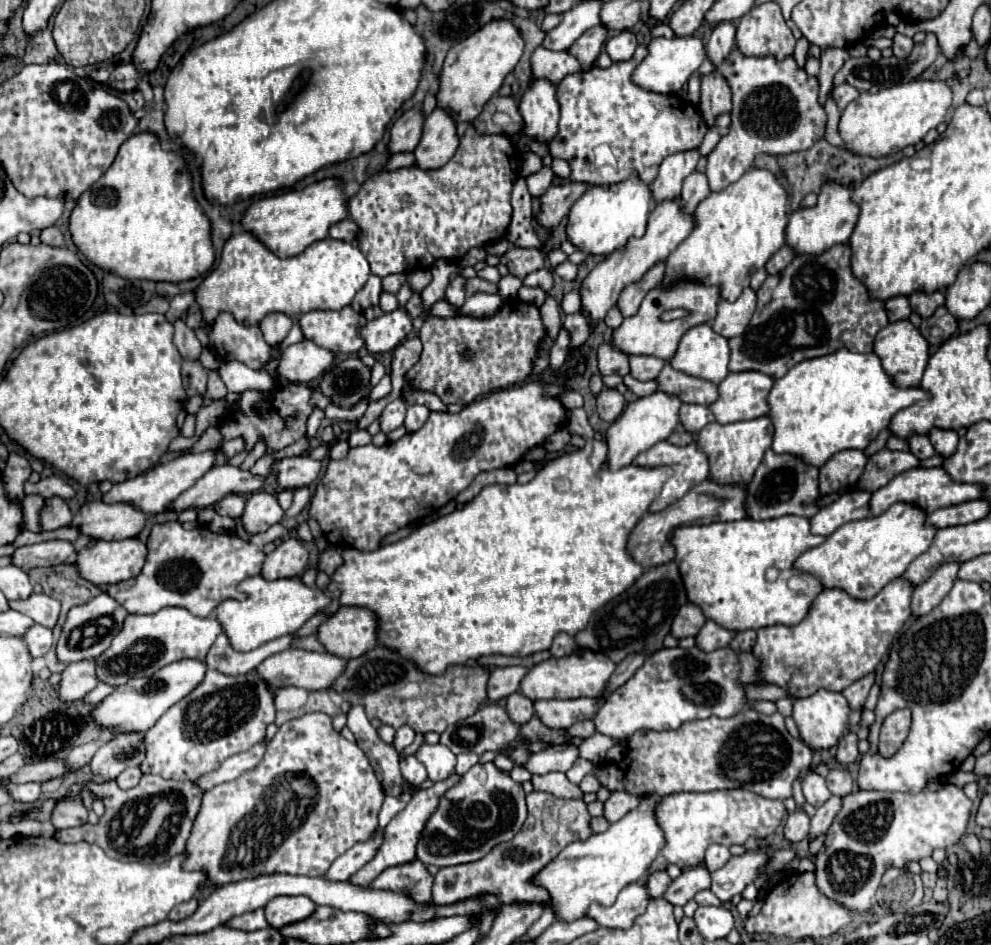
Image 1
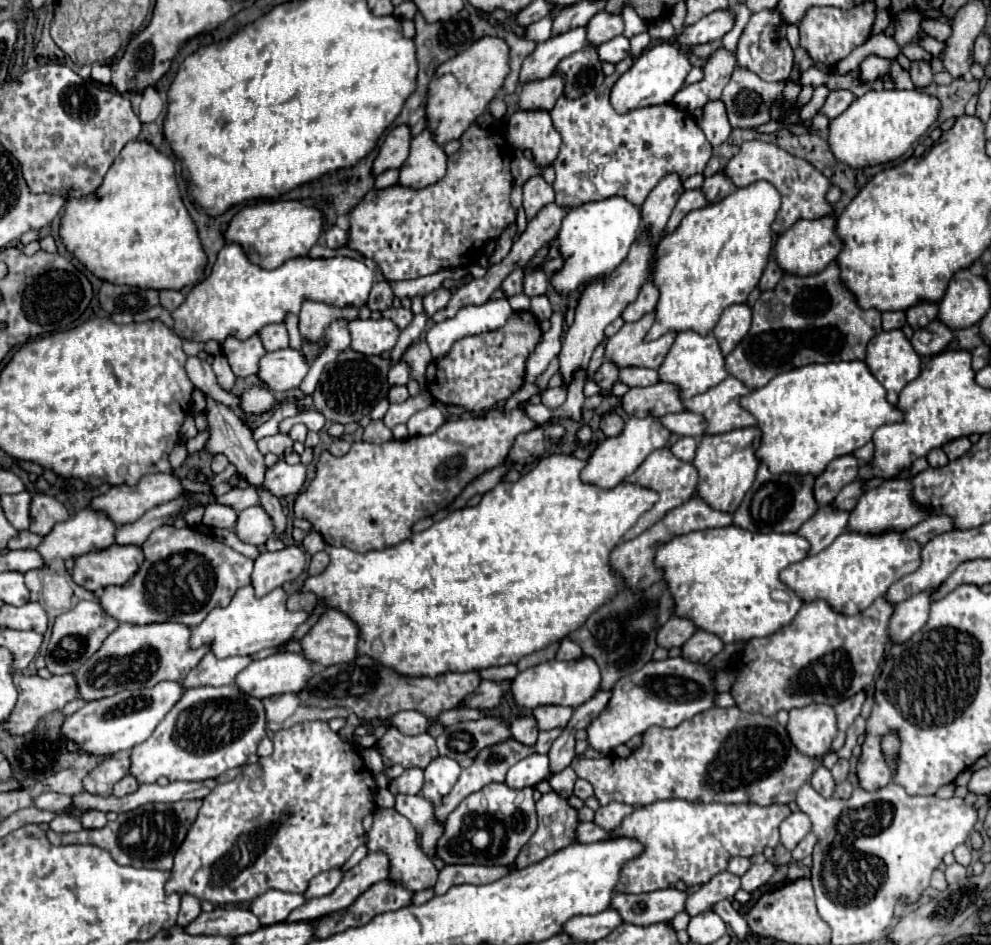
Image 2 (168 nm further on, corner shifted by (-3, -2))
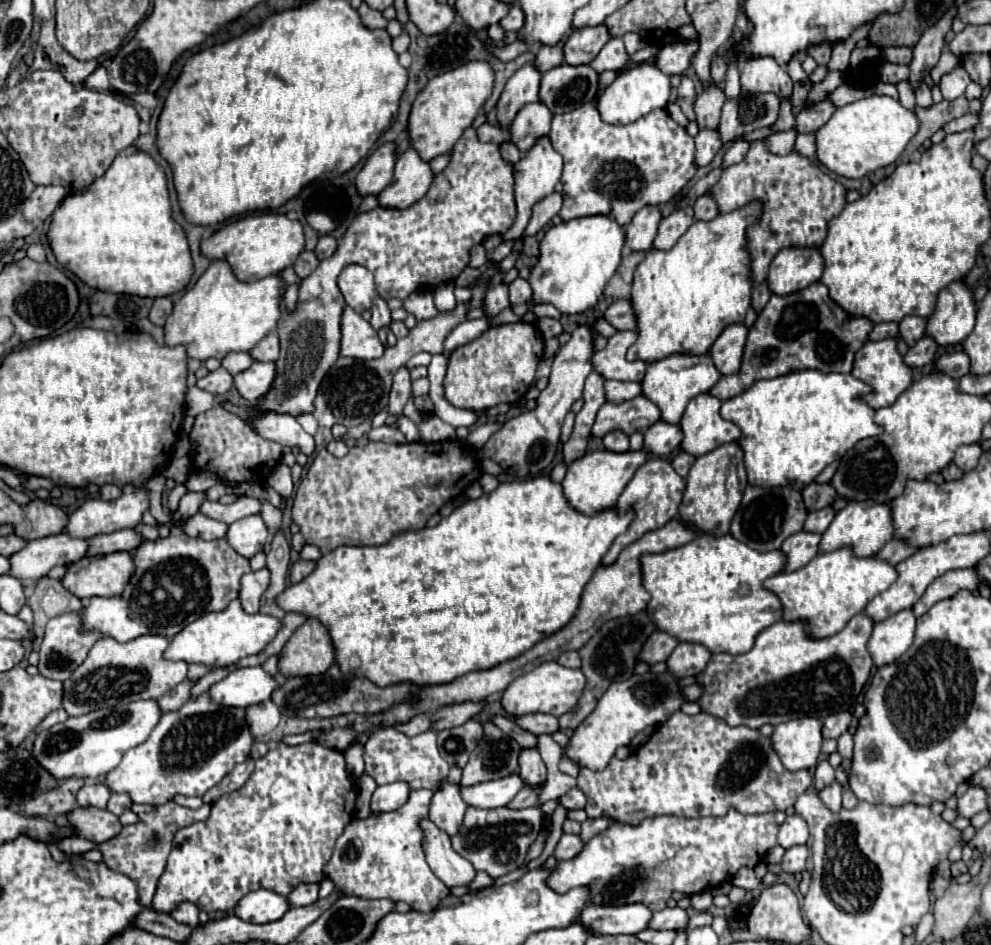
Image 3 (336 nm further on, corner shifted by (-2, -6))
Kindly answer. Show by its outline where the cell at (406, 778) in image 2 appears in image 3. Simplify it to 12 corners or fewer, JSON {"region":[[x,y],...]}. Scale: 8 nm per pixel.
{"region":[[403,782],[377,786],[371,812],[393,812],[409,798]]}

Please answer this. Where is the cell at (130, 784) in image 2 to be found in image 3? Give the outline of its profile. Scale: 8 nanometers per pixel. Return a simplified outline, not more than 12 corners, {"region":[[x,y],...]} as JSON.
{"region":[[113,794],[107,810],[119,816],[129,810],[127,794]]}

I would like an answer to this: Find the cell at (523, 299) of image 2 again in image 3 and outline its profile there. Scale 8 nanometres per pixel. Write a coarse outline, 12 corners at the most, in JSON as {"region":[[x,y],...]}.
{"region":[[537,304],[531,311],[539,318],[559,320],[562,315],[552,304]]}

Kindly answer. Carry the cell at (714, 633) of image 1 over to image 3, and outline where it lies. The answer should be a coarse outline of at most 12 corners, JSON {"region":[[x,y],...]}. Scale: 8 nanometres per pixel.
{"region":[[681,642],[667,658],[667,672],[689,678],[705,670],[711,652]]}

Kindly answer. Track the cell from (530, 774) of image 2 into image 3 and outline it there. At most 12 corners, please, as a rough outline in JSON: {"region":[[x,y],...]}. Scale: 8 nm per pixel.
{"region":[[519,774],[459,786],[467,806],[507,806],[523,788]]}

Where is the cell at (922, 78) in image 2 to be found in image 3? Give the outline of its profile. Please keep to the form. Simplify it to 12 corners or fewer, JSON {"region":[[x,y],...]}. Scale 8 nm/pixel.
{"region":[[927,84],[917,88],[917,106],[929,108],[933,104]]}

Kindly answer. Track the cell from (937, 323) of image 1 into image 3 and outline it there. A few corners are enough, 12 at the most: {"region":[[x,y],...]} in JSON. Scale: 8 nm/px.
{"region":[[923,336],[903,362],[909,368],[933,364],[935,340]]}

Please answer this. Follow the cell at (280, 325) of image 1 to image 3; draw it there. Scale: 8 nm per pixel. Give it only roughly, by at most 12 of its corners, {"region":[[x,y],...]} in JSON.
{"region":[[267,334],[251,352],[257,362],[275,362],[277,334]]}

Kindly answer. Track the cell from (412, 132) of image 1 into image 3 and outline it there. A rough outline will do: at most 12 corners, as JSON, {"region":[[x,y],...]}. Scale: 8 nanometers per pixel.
{"region":[[395,144],[379,146],[355,178],[359,196],[377,196],[391,180]]}

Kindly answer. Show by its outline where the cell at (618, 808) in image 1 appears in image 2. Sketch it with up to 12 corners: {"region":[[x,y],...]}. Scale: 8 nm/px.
{"region":[[610,802],[596,810],[594,822],[614,832],[634,806]]}

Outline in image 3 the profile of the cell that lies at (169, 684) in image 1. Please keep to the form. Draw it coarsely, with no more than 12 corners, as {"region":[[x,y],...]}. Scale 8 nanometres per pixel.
{"region":[[155,700],[41,730],[53,778],[103,778],[161,718]]}

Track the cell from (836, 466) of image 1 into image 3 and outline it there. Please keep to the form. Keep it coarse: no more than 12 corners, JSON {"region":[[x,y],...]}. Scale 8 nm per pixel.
{"region":[[811,482],[803,492],[807,512],[829,506],[829,484]]}

